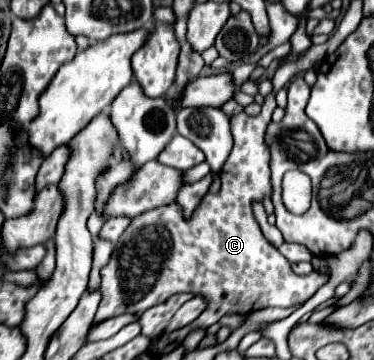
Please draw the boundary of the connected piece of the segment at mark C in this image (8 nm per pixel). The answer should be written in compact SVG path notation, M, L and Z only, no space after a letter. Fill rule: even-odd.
M269 95L265 97L261 115L249 117L247 113L239 113L231 117L235 145L221 169L221 191L217 195L207 193L189 219L181 215L177 203L171 203L167 207L151 209L131 221L117 241L111 261L101 269L103 299L91 327L123 313L141 313L159 305L161 299L169 299L171 293L203 295L209 307L207 315L201 315L201 319L205 319L209 327L215 323L217 279L227 279L221 287L221 301L223 311L229 313L293 307L305 303L327 283L327 275L321 271L311 271L311 275L305 277L295 275L291 263L287 263L287 259L263 237L253 215L253 203L263 201L271 193L271 155L267 151L265 131L275 107L275 95Z

